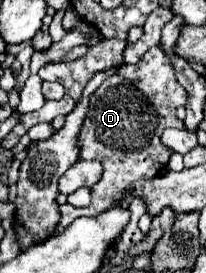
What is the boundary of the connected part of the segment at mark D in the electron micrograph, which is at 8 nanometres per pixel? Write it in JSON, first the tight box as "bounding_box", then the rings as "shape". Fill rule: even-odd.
{"bounding_box":[57,47,185,233],"shape":[[[151,47],[139,63],[135,65],[123,65],[119,69],[117,75],[109,77],[107,81],[103,81],[103,85],[91,93],[89,97],[89,111],[87,111],[87,117],[83,121],[83,127],[81,127],[81,133],[79,133],[79,159],[97,159],[101,165],[103,165],[103,177],[97,185],[91,187],[91,203],[87,207],[73,207],[73,205],[61,205],[61,225],[57,227],[61,233],[73,219],[77,217],[83,217],[83,215],[95,215],[99,211],[105,211],[109,207],[113,207],[115,203],[121,203],[123,199],[123,205],[129,203],[129,191],[133,187],[135,181],[141,181],[141,179],[153,179],[159,175],[159,171],[167,165],[169,157],[171,157],[171,149],[165,147],[161,143],[161,133],[167,129],[167,127],[175,127],[175,129],[185,129],[183,121],[177,119],[175,111],[179,105],[185,105],[185,89],[179,85],[177,77],[175,77],[175,71],[173,71],[173,65],[169,61],[169,57],[159,49],[159,47]]]}

